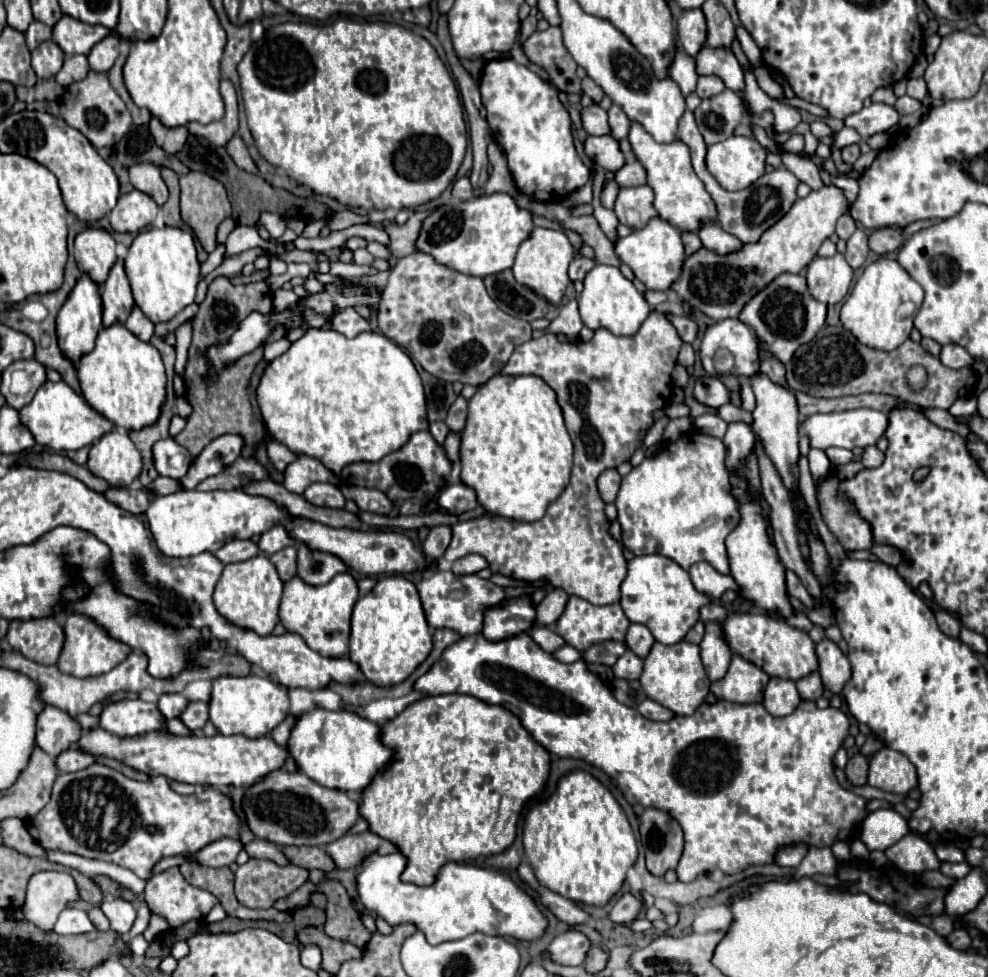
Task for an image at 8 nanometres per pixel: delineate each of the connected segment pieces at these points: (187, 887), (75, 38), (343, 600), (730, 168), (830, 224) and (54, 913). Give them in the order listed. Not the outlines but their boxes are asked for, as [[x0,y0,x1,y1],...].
[[144,867,218,929],[52,15,110,55],[280,573,358,657],[708,135,766,191],[672,185,848,321],[22,871,80,931]]

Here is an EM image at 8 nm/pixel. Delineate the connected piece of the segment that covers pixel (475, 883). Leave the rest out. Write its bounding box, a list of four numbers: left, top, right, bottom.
[358,853,546,945]

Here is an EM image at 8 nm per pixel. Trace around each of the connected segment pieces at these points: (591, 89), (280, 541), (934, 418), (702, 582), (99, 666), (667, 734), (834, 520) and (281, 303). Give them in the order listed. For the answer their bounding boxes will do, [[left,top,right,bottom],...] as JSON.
[[582,77,604,103],[258,525,296,555],[920,409,970,437],[690,561,740,599],[58,613,132,677],[414,633,866,883],[818,477,872,549],[274,289,296,309]]

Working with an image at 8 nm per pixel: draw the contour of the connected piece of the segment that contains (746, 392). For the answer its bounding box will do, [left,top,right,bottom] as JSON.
[740,379,756,411]

